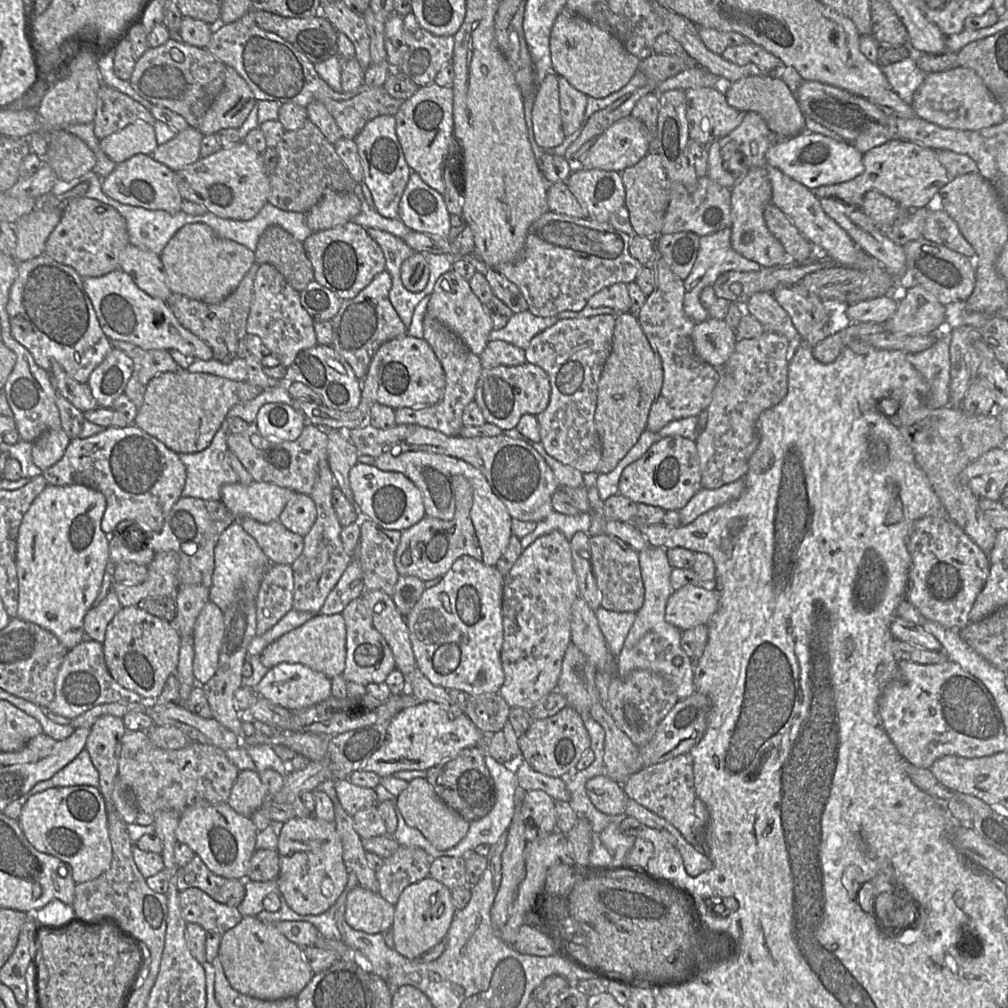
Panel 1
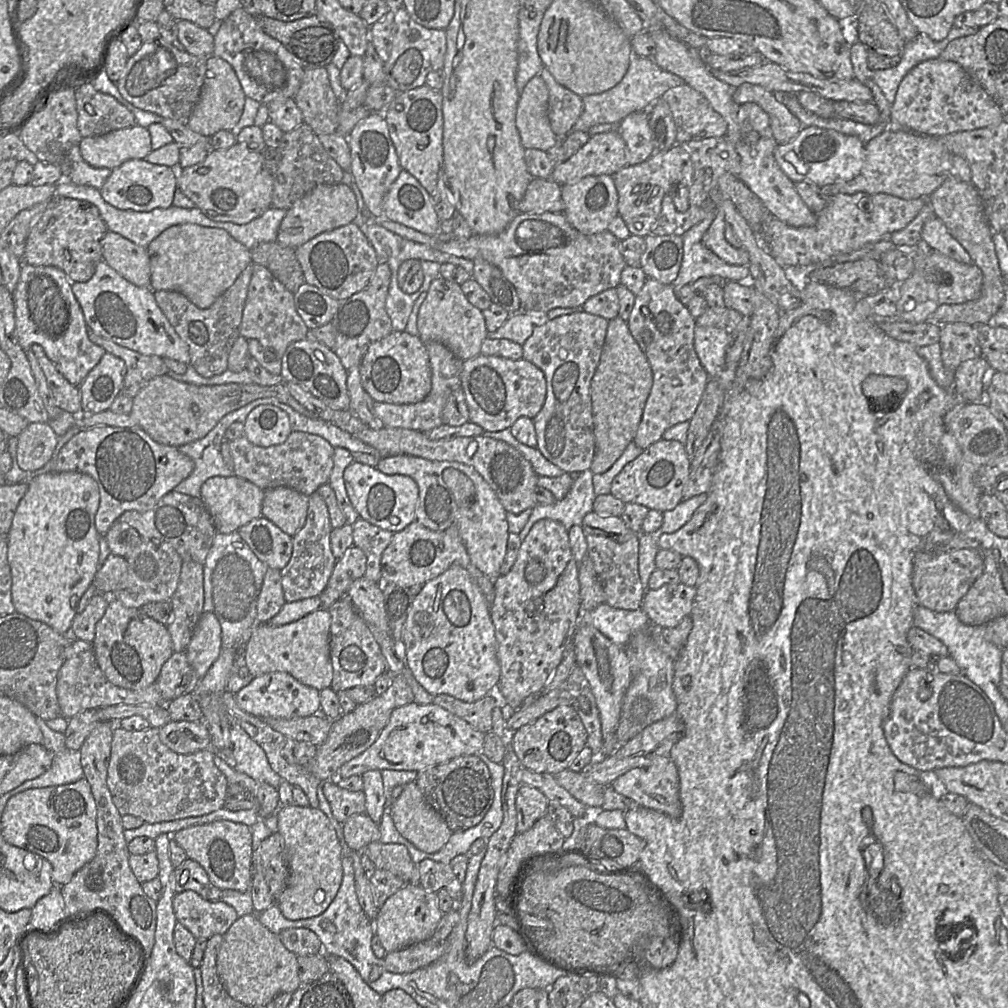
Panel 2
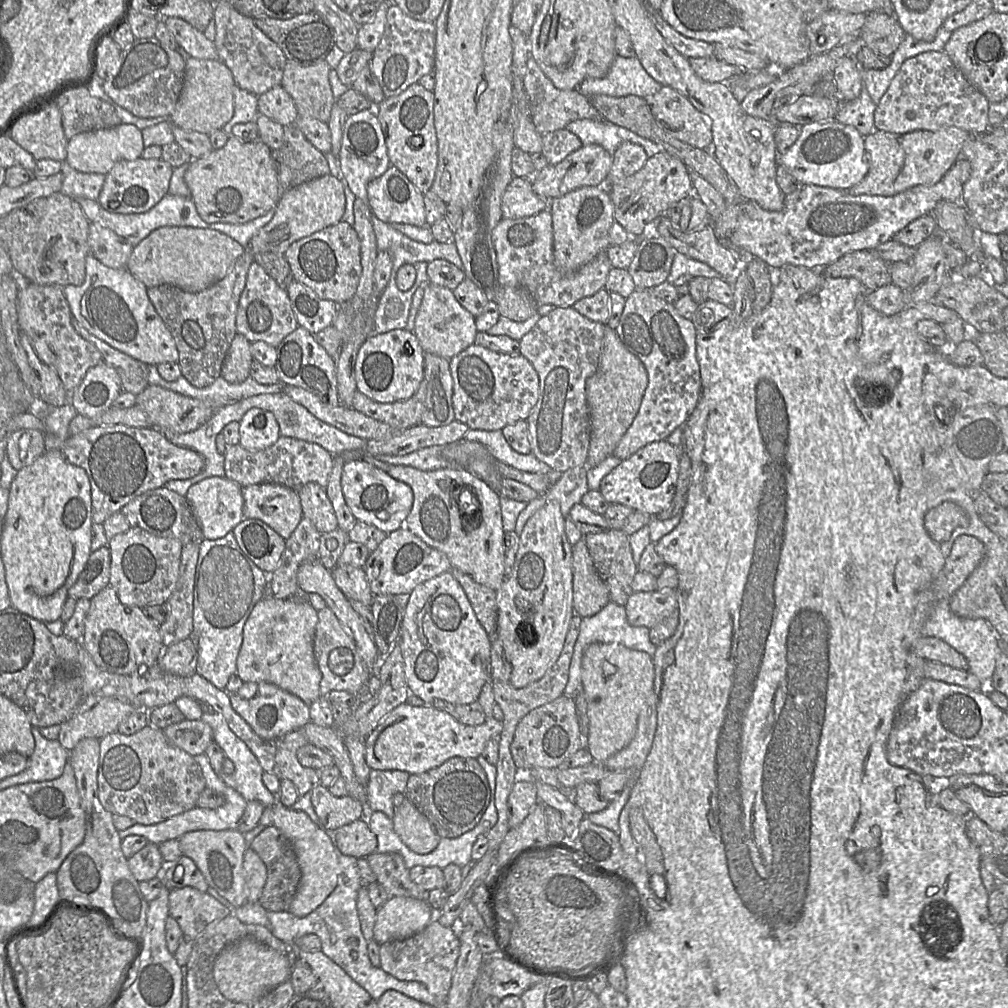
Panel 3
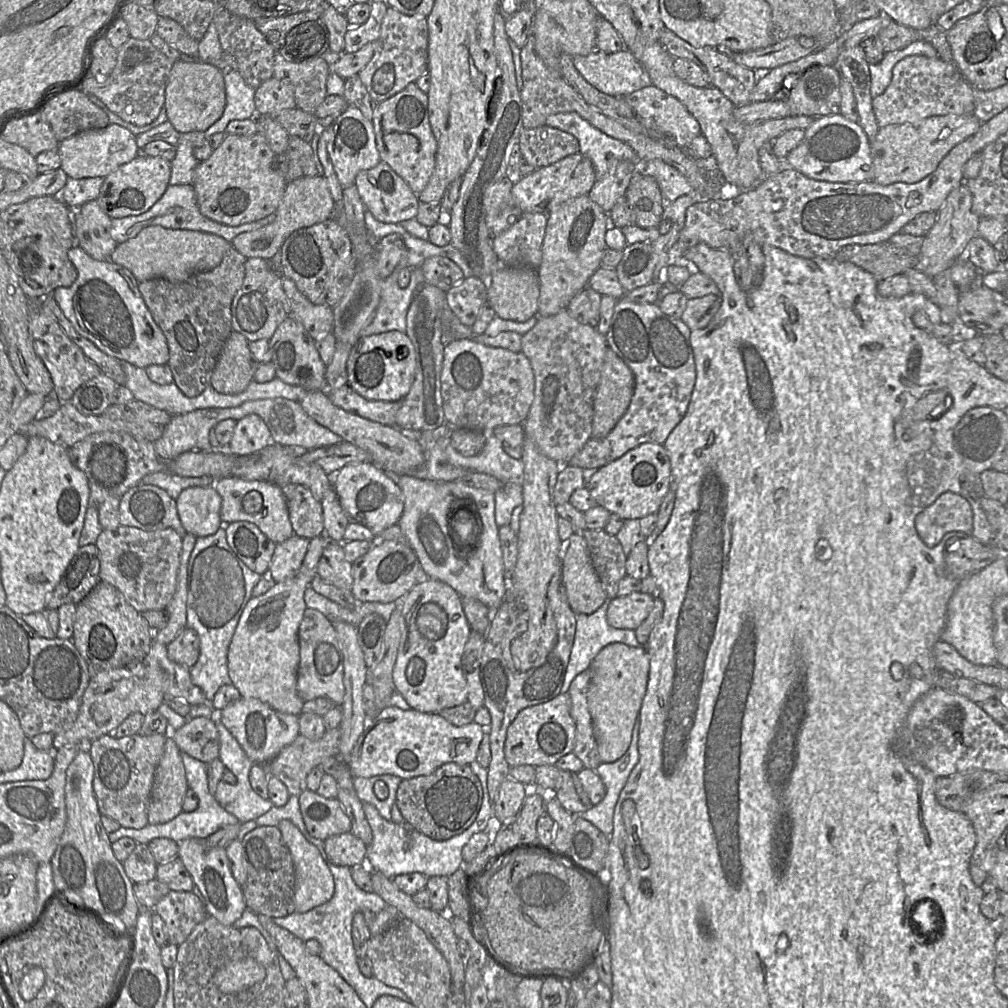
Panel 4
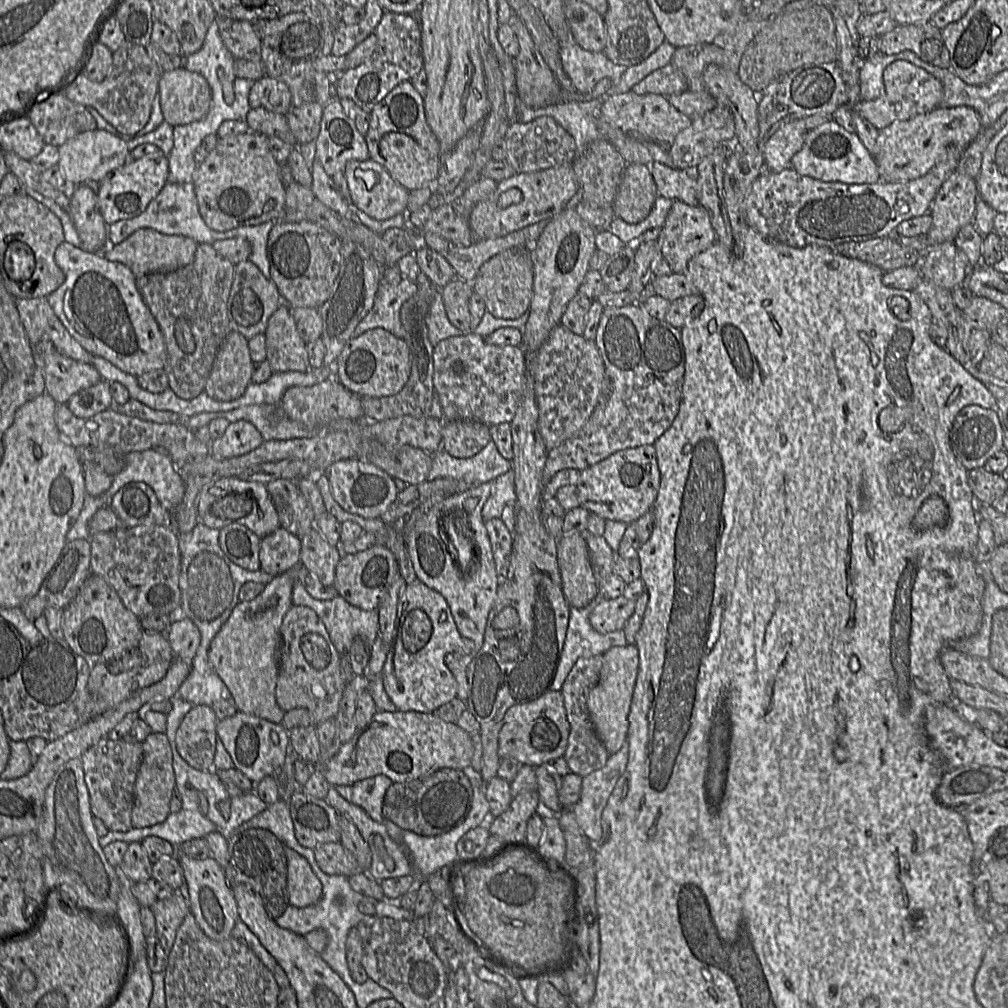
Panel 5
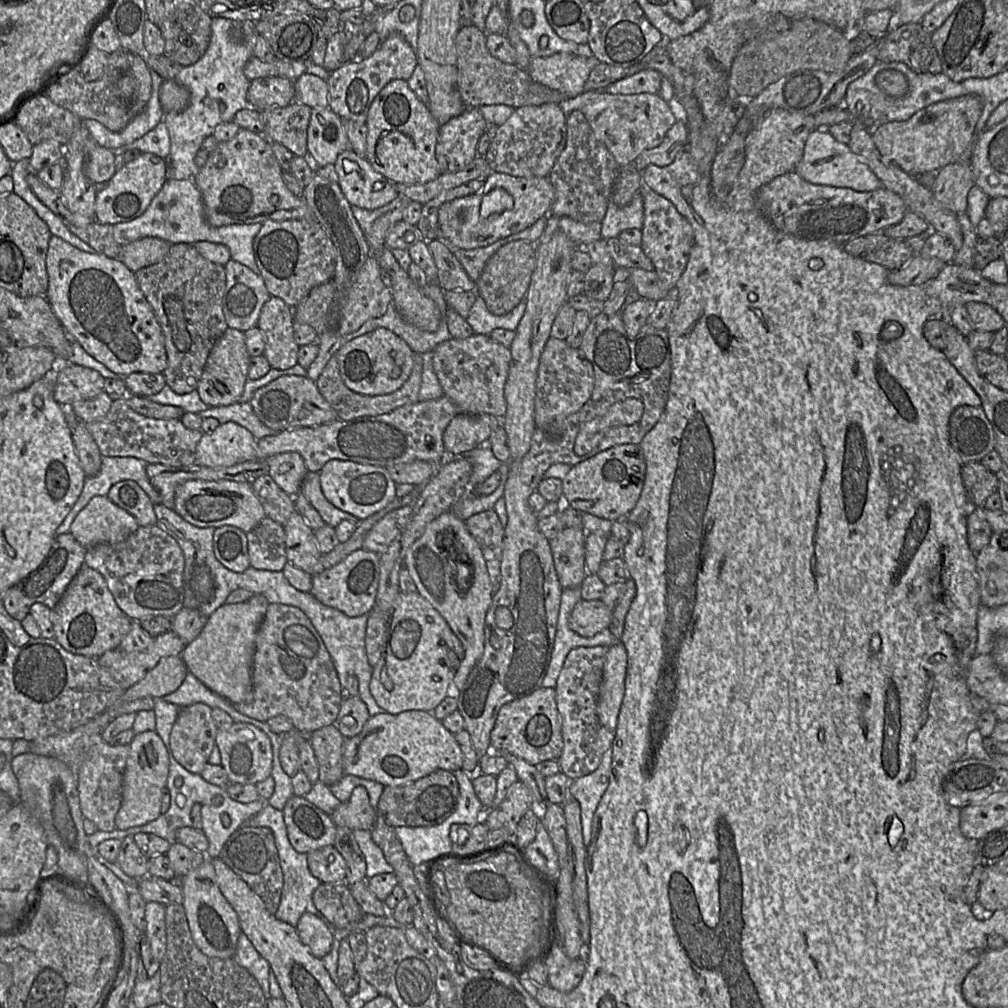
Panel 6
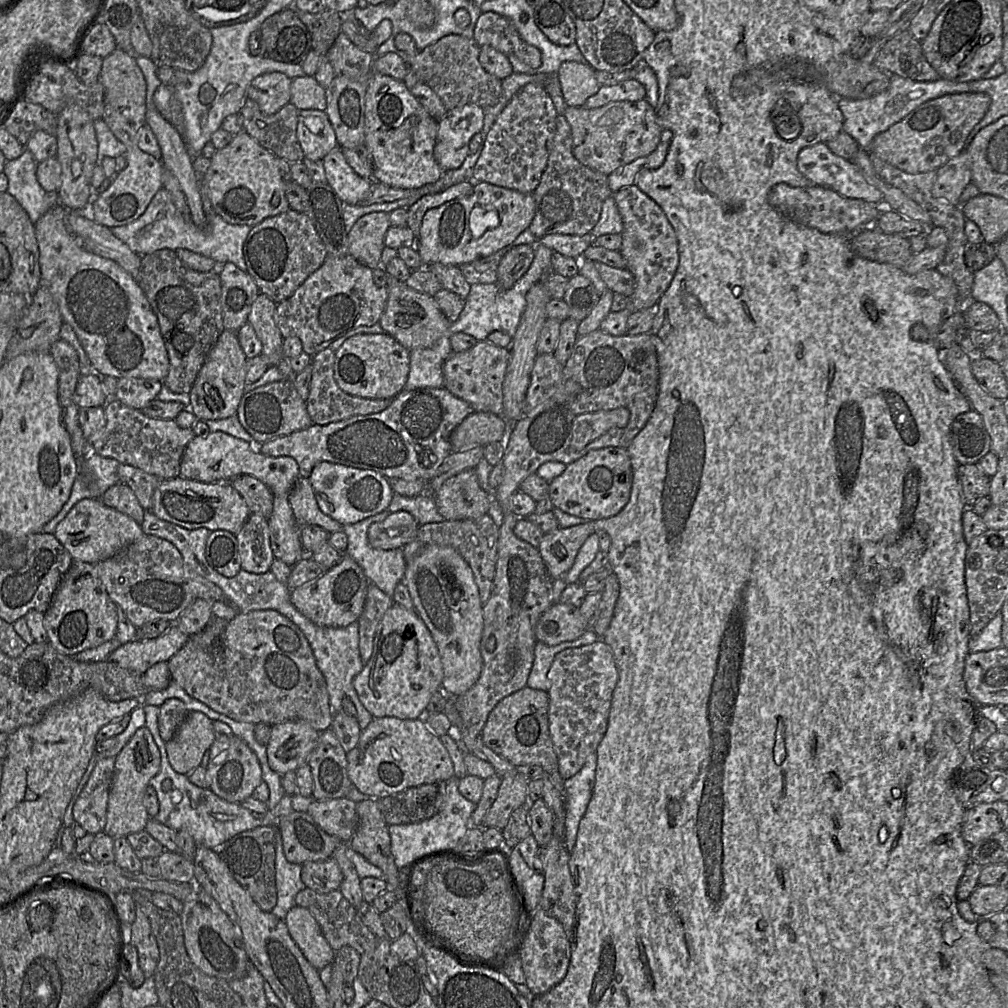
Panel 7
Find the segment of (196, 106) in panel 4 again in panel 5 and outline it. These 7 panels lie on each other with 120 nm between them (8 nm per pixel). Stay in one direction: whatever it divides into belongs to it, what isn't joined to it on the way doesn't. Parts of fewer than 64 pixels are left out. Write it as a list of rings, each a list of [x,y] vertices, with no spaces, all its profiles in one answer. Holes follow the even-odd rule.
[[[183,67],[162,73],[159,97],[164,121],[171,126],[202,120],[208,114],[212,102],[207,80]]]

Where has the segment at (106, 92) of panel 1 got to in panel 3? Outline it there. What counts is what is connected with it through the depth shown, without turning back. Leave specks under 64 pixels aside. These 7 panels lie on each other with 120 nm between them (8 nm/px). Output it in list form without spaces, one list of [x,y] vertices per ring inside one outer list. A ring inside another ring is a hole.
[[[86,87],[65,92],[56,105],[61,112],[67,139],[82,132],[112,128],[122,123],[113,106],[92,96]]]

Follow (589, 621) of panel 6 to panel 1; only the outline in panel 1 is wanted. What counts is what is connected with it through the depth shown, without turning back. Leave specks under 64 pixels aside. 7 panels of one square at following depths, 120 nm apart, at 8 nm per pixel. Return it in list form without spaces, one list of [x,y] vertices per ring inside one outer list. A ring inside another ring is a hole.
[[[685,586],[674,591],[665,606],[665,621],[681,631],[706,625],[718,609],[719,598],[713,589]]]

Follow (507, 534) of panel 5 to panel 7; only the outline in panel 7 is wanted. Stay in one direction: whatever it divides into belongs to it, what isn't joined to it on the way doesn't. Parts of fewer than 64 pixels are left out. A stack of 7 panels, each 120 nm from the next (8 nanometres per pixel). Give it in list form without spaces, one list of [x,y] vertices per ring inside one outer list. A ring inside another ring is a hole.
[[[490,515],[467,520],[442,521],[419,526],[415,538],[403,547],[402,553],[406,564],[423,552],[428,546],[438,545],[452,547],[470,566],[475,583],[479,589],[480,600],[483,605],[491,595],[493,580],[496,571],[498,552],[499,527]]]

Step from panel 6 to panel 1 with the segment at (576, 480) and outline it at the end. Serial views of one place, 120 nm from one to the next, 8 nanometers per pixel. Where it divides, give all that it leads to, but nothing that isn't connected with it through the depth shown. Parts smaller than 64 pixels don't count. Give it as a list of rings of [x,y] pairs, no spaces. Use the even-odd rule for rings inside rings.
[[[669,436],[656,441],[642,457],[628,465],[618,483],[618,494],[637,504],[679,511],[701,489],[696,441]]]

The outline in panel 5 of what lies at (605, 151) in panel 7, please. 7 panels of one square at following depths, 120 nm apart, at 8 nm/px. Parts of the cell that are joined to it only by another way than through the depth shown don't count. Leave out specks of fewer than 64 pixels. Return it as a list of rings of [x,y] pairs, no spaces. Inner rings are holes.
[[[629,91],[604,97],[600,113],[626,135],[666,150],[670,149],[677,134],[692,123],[692,119],[677,110],[665,96],[654,93],[639,95]]]

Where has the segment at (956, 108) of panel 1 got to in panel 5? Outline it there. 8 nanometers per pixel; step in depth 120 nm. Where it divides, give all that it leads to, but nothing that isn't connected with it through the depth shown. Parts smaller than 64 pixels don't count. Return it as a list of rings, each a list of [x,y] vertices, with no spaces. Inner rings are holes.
[[[905,60],[888,65],[883,72],[884,93],[874,100],[862,100],[851,106],[854,112],[868,120],[878,130],[893,122],[910,120],[940,106],[943,97],[941,82],[926,70]]]

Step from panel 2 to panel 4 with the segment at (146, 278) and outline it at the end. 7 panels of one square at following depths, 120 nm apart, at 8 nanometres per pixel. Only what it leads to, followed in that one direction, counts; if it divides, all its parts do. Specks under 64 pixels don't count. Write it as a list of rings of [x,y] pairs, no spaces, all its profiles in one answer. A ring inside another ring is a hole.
[[[97,200],[73,210],[75,244],[96,260],[110,260],[118,243],[111,236],[111,218],[101,209]]]

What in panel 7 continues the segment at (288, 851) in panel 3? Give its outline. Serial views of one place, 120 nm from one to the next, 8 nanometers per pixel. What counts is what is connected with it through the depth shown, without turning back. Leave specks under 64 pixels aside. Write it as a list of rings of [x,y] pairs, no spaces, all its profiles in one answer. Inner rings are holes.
[[[266,825],[235,835],[216,852],[230,874],[265,912],[271,912],[277,903],[275,855],[278,825]]]

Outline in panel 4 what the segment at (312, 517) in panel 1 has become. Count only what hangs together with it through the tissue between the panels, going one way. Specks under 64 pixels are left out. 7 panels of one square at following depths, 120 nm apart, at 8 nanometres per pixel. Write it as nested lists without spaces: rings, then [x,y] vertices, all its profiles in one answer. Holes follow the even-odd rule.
[[[236,476],[215,479],[212,486],[222,497],[220,517],[223,524],[236,521],[251,522],[275,543],[284,542],[294,534],[281,486],[267,481],[248,481]]]

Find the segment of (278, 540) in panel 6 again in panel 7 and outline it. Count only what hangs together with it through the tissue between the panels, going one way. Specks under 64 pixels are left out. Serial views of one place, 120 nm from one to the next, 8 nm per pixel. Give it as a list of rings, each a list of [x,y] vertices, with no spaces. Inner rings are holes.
[[[251,513],[236,534],[241,569],[253,574],[270,571],[274,555],[270,546],[267,519]]]

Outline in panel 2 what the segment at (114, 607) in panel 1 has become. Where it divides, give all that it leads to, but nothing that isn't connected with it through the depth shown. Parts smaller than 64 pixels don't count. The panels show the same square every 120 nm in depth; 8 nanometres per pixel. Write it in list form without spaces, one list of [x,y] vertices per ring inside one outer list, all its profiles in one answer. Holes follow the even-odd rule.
[[[95,594],[86,608],[81,613],[76,614],[70,628],[76,639],[93,642],[96,624],[103,617],[108,604],[109,597]]]

